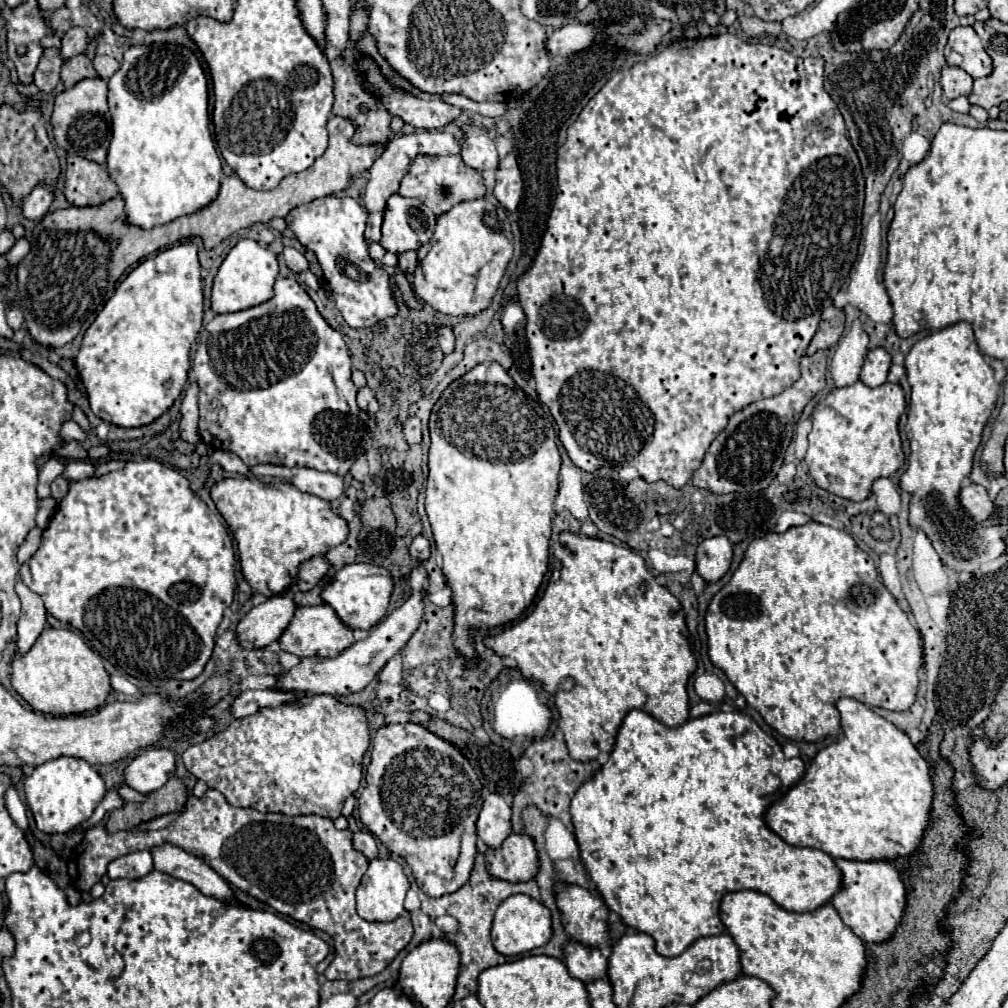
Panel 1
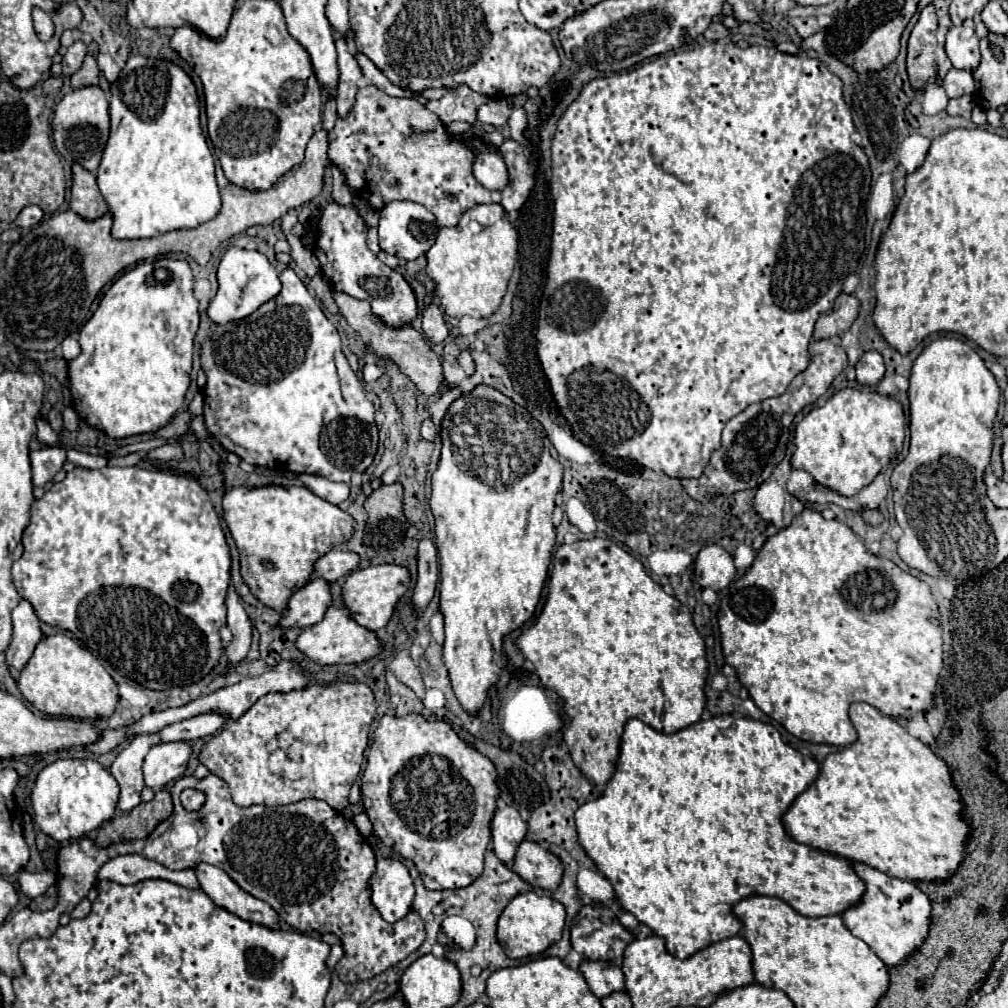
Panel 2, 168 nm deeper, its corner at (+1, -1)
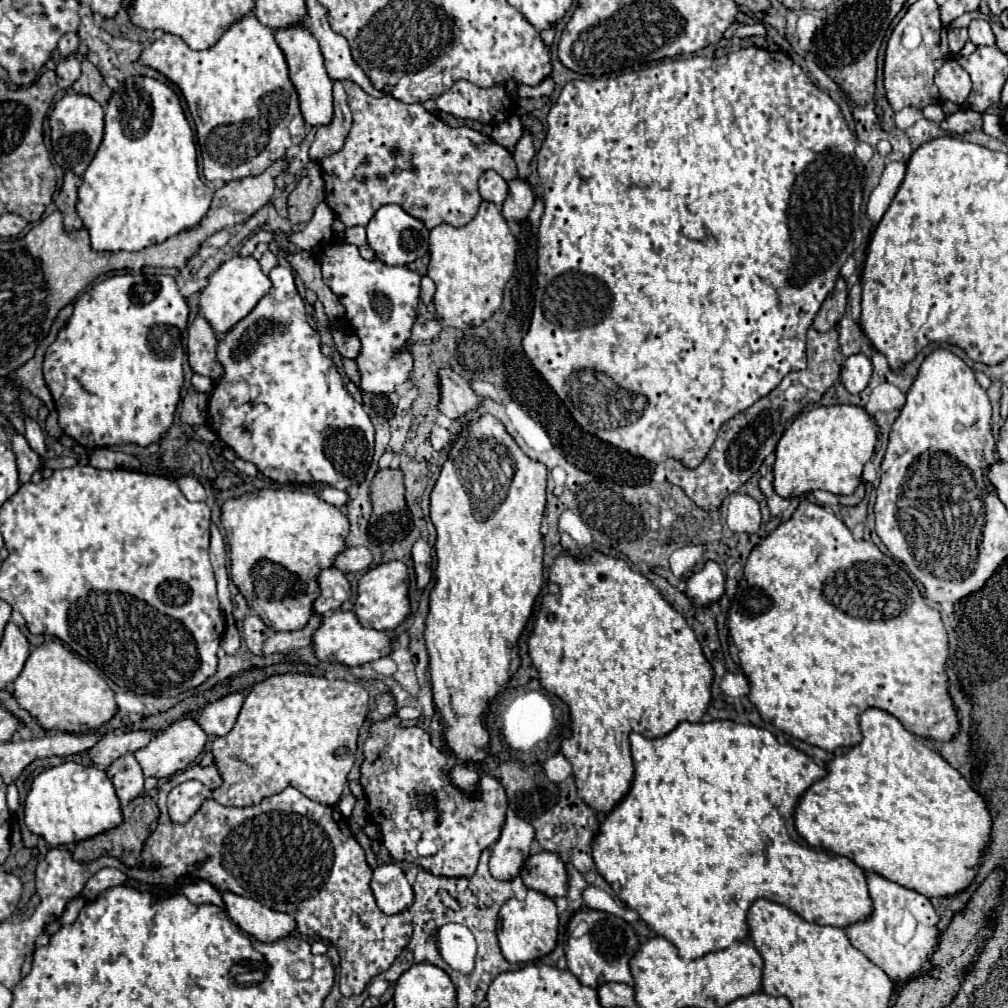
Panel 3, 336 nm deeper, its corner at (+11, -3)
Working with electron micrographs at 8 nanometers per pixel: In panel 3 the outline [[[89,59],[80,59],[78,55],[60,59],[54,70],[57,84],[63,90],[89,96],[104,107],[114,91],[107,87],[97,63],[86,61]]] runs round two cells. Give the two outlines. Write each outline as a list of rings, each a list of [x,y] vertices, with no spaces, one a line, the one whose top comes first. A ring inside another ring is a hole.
[[[78,55],[60,59],[54,70],[57,84],[61,89],[71,91],[73,83],[81,76],[81,59]]]
[[[90,58],[81,59],[81,76],[73,83],[71,91],[80,95],[86,95],[99,101],[102,107],[106,106],[112,97],[112,89],[109,89],[105,83],[105,78],[93,61],[86,61]]]

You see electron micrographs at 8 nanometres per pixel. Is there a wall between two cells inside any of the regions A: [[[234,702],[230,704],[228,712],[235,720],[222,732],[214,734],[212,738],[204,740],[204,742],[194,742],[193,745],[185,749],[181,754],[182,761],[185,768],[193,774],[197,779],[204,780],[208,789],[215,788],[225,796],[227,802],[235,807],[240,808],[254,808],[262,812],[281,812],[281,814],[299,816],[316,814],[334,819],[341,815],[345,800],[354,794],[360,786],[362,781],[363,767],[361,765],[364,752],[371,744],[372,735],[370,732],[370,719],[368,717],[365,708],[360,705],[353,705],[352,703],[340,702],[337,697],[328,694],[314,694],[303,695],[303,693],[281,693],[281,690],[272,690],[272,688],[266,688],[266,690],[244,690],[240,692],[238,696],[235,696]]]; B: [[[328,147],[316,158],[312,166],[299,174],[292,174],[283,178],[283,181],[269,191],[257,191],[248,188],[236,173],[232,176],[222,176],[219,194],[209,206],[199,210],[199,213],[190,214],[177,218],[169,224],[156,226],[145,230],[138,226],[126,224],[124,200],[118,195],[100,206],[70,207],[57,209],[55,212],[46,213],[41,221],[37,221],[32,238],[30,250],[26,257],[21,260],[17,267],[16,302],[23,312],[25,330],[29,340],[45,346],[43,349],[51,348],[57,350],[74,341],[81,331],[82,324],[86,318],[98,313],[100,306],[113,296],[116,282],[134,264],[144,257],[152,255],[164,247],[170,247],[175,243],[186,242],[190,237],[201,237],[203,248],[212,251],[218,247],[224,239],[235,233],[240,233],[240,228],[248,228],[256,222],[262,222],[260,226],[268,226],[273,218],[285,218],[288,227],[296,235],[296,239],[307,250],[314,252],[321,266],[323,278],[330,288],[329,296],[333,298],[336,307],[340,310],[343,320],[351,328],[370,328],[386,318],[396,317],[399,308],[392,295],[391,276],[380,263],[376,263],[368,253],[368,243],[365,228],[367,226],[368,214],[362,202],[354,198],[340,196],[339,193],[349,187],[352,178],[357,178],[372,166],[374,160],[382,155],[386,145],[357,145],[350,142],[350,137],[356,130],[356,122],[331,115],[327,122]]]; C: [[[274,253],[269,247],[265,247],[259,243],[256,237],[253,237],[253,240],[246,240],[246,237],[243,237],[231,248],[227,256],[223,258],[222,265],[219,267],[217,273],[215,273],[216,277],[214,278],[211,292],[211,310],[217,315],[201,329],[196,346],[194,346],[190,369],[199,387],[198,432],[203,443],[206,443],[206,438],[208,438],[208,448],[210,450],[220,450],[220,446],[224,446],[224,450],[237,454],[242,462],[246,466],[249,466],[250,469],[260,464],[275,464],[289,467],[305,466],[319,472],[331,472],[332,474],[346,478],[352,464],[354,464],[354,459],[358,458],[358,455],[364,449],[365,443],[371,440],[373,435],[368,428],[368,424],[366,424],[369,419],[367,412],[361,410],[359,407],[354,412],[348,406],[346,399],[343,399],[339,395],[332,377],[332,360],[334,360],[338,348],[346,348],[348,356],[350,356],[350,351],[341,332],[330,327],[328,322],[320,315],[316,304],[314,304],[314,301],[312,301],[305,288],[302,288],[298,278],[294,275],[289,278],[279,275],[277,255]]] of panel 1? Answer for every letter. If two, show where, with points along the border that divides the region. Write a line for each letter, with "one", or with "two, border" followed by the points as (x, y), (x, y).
A: two, border (302, 695), (296, 697), (291, 702), (260, 707), (247, 716), (235, 719)
B: two, border (338, 194), (324, 195), (298, 205), (285, 217)
C: two, border (278, 274), (274, 281), (273, 294), (268, 299), (239, 311), (217, 315)

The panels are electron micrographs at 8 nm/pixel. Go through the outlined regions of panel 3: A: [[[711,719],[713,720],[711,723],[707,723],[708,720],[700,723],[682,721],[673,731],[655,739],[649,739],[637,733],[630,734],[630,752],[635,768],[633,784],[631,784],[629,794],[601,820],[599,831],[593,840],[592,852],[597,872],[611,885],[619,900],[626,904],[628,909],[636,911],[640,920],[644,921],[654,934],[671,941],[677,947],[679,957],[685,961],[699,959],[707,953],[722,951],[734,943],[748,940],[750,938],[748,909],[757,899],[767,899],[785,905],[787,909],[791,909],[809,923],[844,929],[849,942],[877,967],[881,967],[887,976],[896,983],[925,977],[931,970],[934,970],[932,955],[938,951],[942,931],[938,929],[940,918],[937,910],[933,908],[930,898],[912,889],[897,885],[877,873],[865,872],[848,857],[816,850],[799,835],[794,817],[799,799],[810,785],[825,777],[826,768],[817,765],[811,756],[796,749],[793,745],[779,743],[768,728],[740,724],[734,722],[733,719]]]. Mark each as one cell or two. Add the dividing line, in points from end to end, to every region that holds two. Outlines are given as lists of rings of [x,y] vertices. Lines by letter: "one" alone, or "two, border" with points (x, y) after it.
A: two, border (866, 872), (864, 874), (872, 910), (867, 918), (855, 921), (844, 929)

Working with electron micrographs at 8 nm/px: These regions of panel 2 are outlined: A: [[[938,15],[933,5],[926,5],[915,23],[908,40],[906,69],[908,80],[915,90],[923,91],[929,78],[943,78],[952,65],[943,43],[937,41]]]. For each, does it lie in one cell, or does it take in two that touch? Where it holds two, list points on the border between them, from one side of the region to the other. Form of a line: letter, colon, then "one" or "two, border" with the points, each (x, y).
A: one

